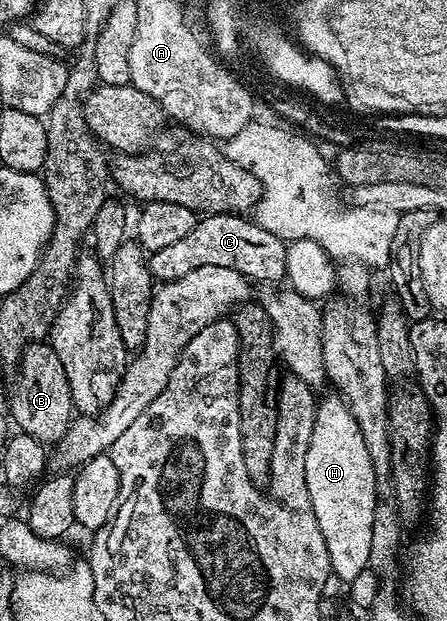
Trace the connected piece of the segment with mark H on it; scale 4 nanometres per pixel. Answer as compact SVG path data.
M338 394L330 395L324 400L322 397L315 405L313 438L309 438L309 450L305 453L305 486L309 486L309 502L313 502L317 526L321 526L321 534L325 534L331 575L349 586L357 574L368 571L373 514L381 497L357 418L353 418L349 406Z

